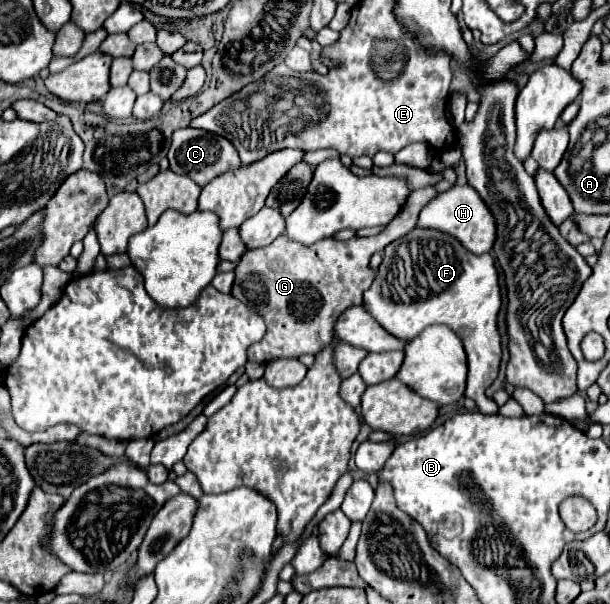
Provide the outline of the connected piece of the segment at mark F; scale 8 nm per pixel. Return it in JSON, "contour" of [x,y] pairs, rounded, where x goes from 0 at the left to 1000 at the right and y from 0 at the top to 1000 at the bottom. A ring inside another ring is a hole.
{"contour":[[[682,377],[630,411],[630,430],[620,444],[620,457],[613,460],[613,470],[597,483],[593,507],[639,553],[659,563],[682,560],[698,540],[708,536],[734,536],[738,543],[744,543],[744,550],[757,560],[767,586],[767,659],[790,659],[793,646],[813,629],[823,593],[823,553],[816,546],[823,483],[807,421],[780,424],[738,387]],[[659,407],[669,407],[669,421],[675,421],[675,440],[689,440],[695,467],[666,460],[666,430],[659,421]]]}

